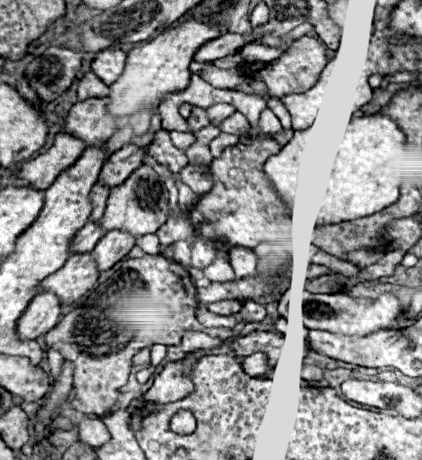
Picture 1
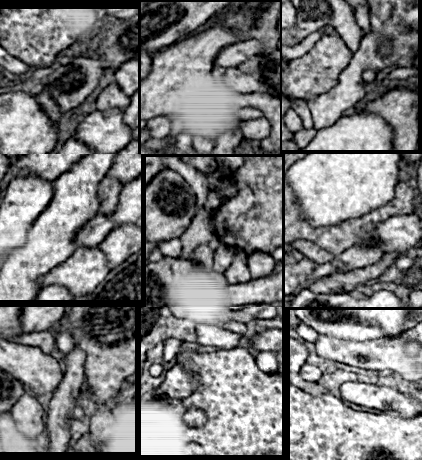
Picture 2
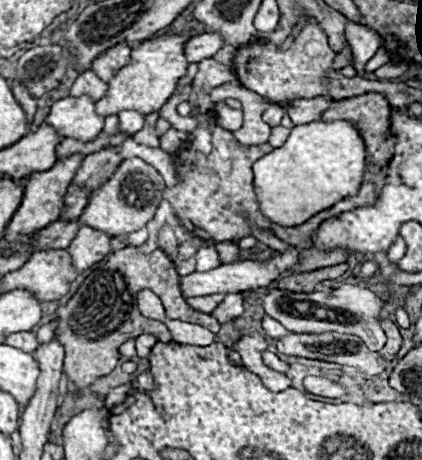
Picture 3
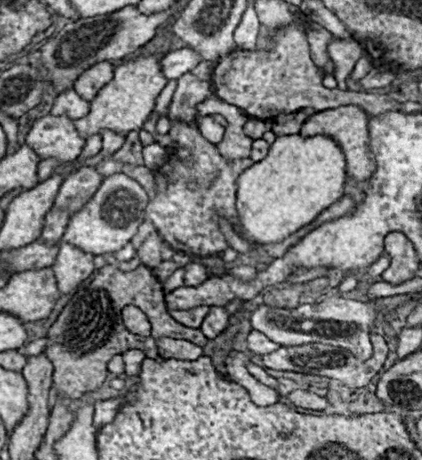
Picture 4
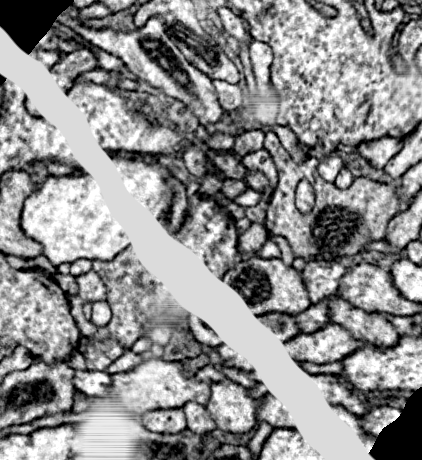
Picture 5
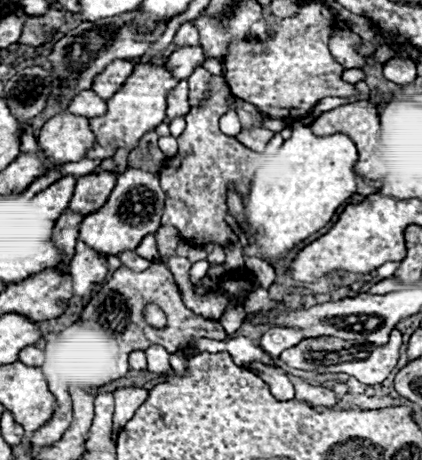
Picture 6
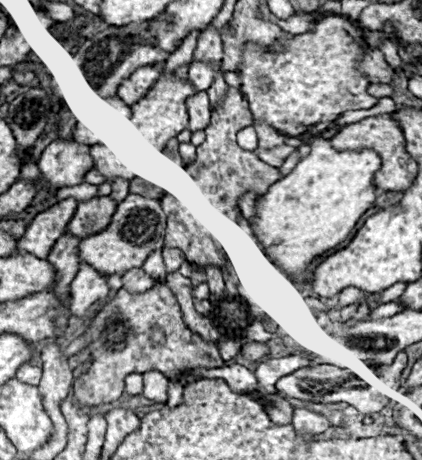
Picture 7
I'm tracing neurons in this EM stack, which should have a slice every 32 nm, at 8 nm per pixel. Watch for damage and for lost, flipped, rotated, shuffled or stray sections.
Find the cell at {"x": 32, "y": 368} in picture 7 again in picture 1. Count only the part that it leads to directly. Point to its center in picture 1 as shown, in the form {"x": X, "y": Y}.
{"x": 40, "y": 251}

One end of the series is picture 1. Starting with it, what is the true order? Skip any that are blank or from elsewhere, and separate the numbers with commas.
1, 2, 3, 4, 5, 6, 7

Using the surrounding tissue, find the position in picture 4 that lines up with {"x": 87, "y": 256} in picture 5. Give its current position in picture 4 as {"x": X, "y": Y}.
{"x": 259, "y": 162}

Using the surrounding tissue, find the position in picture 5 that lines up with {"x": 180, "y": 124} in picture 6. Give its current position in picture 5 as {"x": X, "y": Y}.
{"x": 138, "y": 344}

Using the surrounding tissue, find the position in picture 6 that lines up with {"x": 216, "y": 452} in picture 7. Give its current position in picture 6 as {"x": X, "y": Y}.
{"x": 223, "y": 425}

